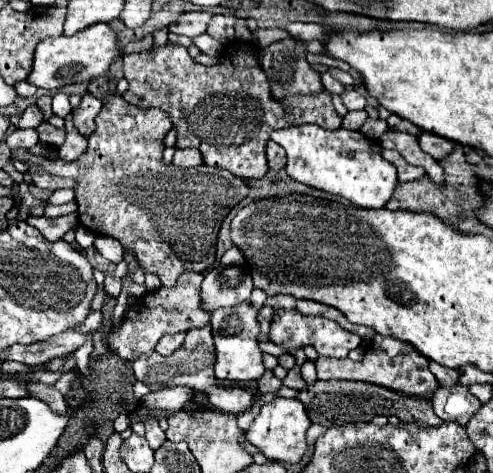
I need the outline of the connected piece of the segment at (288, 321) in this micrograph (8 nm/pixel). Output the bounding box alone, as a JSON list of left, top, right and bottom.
[270,311,358,359]

